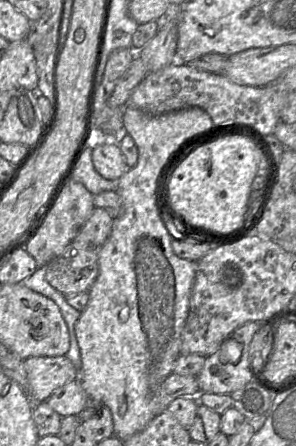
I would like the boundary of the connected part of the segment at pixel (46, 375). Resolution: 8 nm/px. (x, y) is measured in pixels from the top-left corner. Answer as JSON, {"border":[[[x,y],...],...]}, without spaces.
{"border":[[[65,355],[28,357],[24,359],[24,367],[31,386],[32,404],[46,401],[55,389],[78,378],[78,370]]]}

